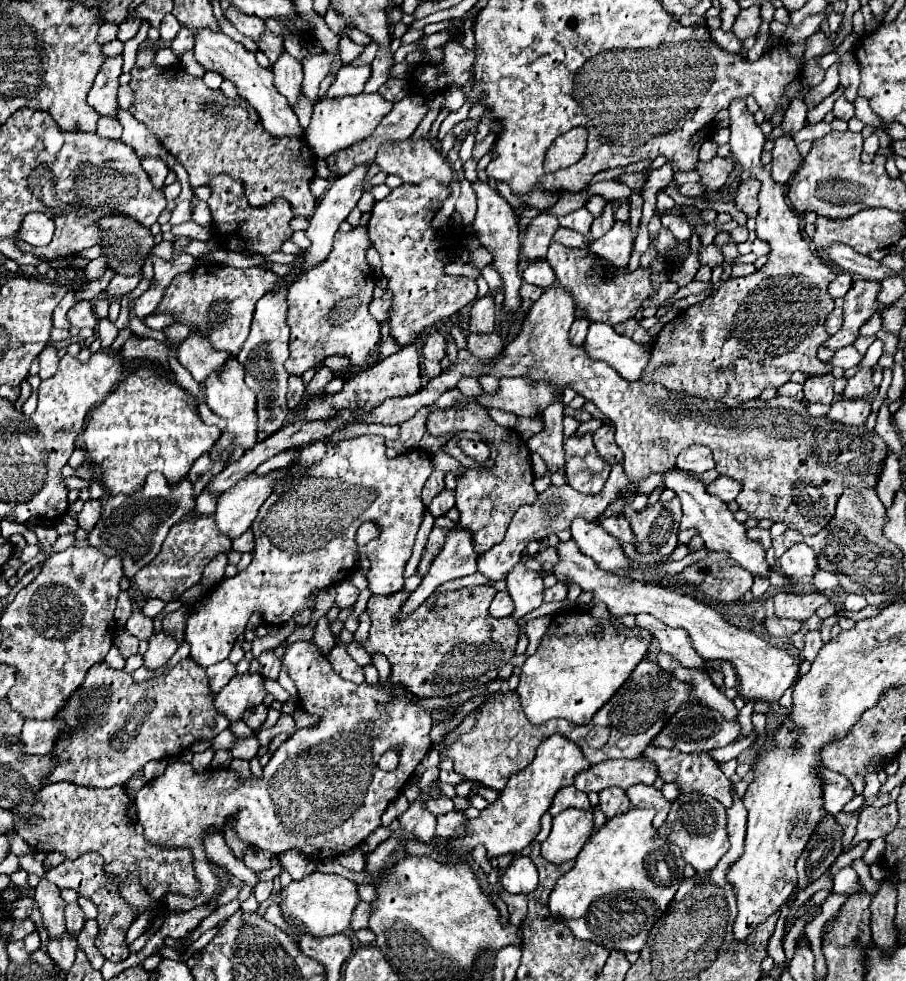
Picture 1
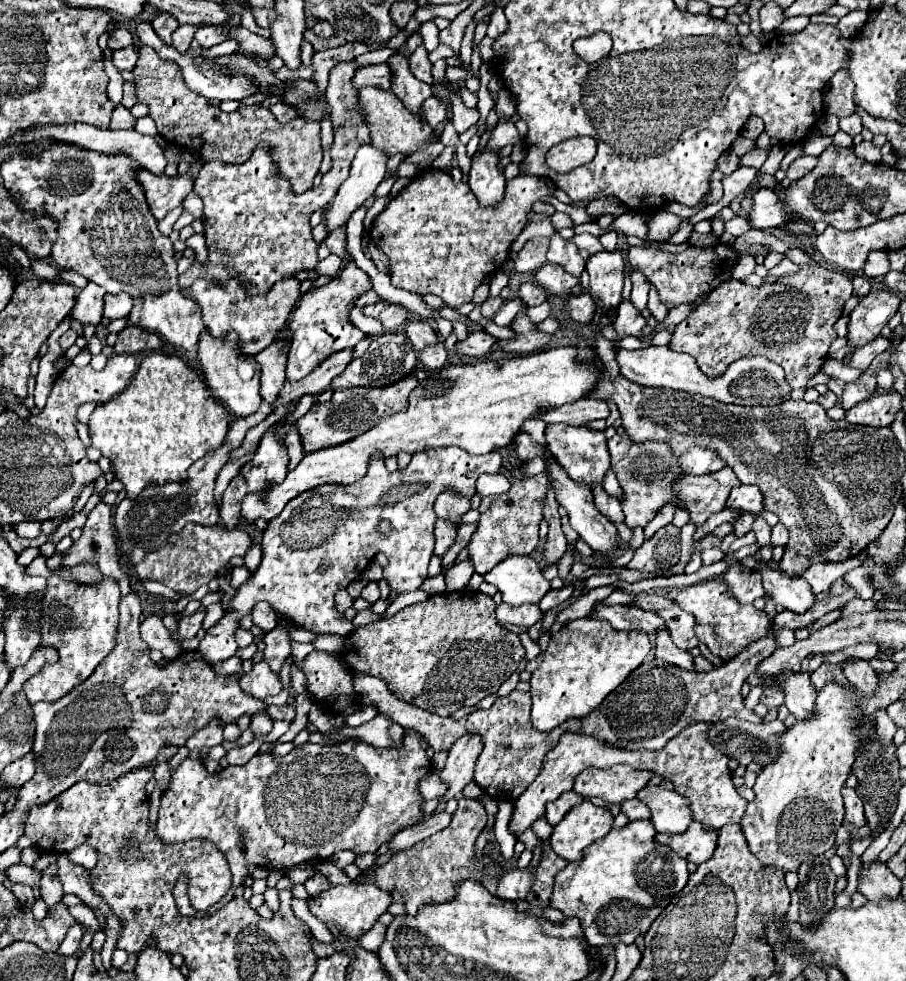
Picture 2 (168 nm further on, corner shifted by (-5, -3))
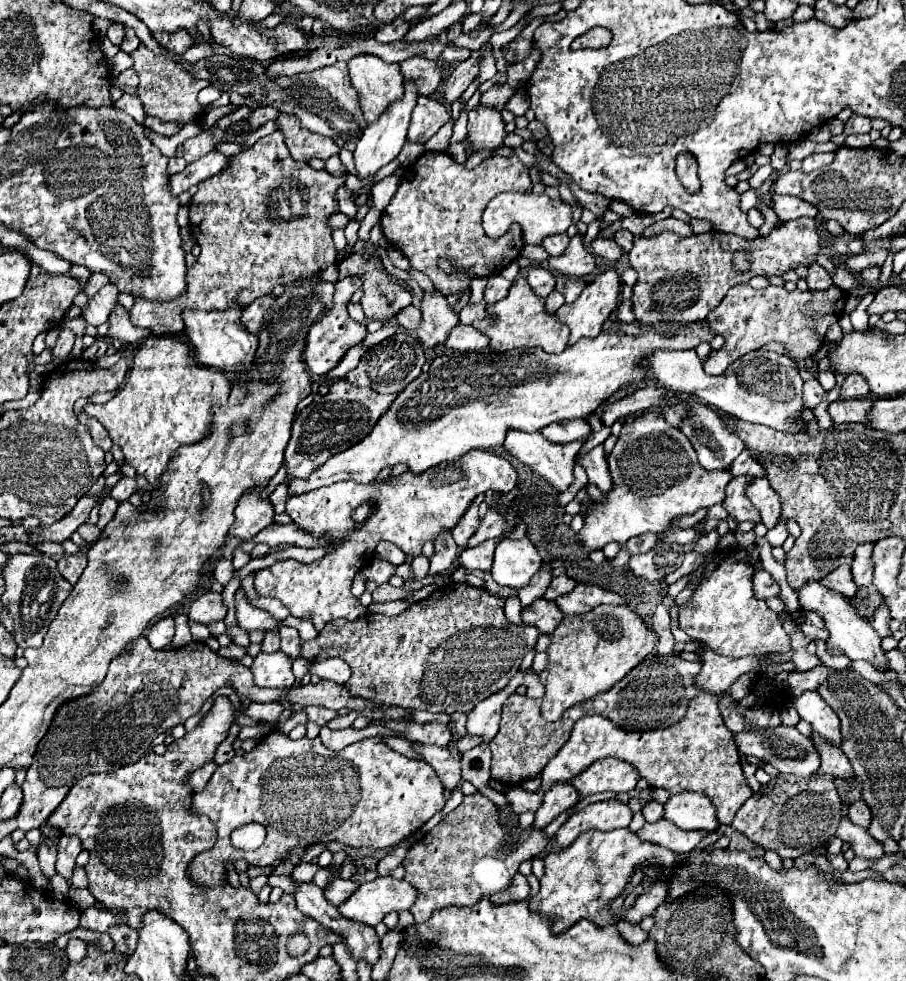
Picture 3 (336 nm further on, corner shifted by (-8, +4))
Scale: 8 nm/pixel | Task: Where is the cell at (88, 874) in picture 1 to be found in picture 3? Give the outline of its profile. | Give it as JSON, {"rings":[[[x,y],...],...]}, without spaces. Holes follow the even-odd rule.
{"rings":[[[60,836],[58,840],[58,874],[64,878],[72,878],[72,870],[76,866],[76,856],[82,852],[82,842],[78,836]]]}

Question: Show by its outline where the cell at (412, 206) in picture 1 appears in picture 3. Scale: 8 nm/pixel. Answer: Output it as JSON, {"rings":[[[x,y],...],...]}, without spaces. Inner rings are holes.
{"rings":[[[424,152],[414,164],[404,168],[402,182],[388,208],[382,212],[382,232],[404,256],[408,256],[414,270],[424,272],[446,296],[456,294],[468,290],[470,280],[446,276],[438,268],[438,258],[448,258],[454,268],[466,268],[470,278],[502,272],[502,268],[516,260],[524,248],[522,228],[520,224],[512,224],[504,236],[494,240],[484,234],[480,218],[486,204],[496,194],[526,192],[530,184],[528,168],[518,156],[494,156],[476,168],[466,168],[446,152]]]}

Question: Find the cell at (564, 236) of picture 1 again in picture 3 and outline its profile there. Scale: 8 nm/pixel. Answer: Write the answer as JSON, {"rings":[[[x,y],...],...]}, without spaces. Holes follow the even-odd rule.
{"rings":[[[594,238],[592,240],[592,252],[596,256],[610,260],[610,262],[616,262],[624,254],[624,250],[612,238]]]}

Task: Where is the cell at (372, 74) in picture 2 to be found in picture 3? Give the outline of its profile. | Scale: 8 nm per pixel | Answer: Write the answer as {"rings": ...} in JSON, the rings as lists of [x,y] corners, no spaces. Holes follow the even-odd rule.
{"rings":[[[414,56],[400,64],[404,80],[414,80],[418,84],[420,96],[432,96],[442,80],[442,66],[434,60]]]}

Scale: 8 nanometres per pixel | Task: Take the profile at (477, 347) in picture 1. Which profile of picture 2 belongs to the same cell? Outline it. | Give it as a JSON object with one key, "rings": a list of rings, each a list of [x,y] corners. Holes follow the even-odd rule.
{"rings":[[[473,331],[469,333],[469,337],[461,343],[457,343],[457,353],[463,353],[463,355],[471,355],[471,357],[483,357],[491,351],[491,347],[495,345],[495,337],[489,335],[487,331]]]}

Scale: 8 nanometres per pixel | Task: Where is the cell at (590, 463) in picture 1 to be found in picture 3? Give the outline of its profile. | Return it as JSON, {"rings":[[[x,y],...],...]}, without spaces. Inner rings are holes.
{"rings":[[[568,420],[568,422],[558,422],[558,424],[548,424],[546,428],[542,428],[542,434],[558,444],[566,444],[566,442],[574,442],[580,440],[582,436],[588,436],[590,424],[586,420]]]}

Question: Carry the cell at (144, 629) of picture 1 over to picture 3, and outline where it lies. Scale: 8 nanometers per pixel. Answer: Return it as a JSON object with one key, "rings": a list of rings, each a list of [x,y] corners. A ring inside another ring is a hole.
{"rings":[[[166,616],[166,618],[160,618],[156,624],[152,624],[148,632],[148,642],[154,650],[162,650],[172,642],[172,636],[174,636],[174,620]]]}

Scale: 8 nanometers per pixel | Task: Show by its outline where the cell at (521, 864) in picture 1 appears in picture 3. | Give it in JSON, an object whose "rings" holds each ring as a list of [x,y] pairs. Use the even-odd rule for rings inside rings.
{"rings":[[[518,872],[518,874],[514,876],[514,882],[510,884],[510,888],[506,888],[506,890],[500,892],[500,894],[490,896],[490,902],[492,902],[492,904],[510,904],[510,902],[526,900],[528,896],[530,896],[528,880],[526,880],[526,876],[522,876],[522,874]]]}

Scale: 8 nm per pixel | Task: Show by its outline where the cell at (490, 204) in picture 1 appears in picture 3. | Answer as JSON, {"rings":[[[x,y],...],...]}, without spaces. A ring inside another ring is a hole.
{"rings":[[[478,104],[468,112],[468,140],[474,150],[498,148],[504,142],[504,120],[496,108]]]}

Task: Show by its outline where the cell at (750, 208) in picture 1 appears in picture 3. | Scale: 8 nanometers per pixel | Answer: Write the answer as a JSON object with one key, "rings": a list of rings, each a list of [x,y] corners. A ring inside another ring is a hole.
{"rings":[[[774,196],[774,212],[778,214],[778,218],[782,222],[796,220],[802,216],[814,218],[818,214],[812,204],[800,200],[800,198],[792,198],[792,196]]]}

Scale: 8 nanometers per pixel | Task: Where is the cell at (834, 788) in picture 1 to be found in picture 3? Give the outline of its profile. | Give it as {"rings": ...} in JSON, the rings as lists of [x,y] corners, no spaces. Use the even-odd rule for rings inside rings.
{"rings":[[[858,800],[858,802],[854,802],[854,804],[850,806],[848,818],[850,818],[854,824],[858,824],[858,826],[868,828],[868,826],[870,826],[870,820],[872,820],[872,814],[870,814],[870,808],[868,808],[862,800]]]}

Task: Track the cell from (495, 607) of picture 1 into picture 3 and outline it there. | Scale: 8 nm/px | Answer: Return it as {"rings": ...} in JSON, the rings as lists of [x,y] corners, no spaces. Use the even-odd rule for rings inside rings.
{"rings":[[[538,598],[534,604],[530,604],[530,608],[522,610],[522,622],[536,626],[540,634],[552,634],[562,616],[564,614],[558,612],[558,606],[544,598]]]}

